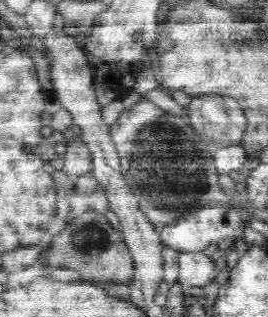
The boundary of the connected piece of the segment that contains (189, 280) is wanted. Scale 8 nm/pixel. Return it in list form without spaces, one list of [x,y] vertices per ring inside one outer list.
[[[203,250],[180,251],[177,258],[177,282],[183,287],[206,287],[217,278],[215,260]]]

